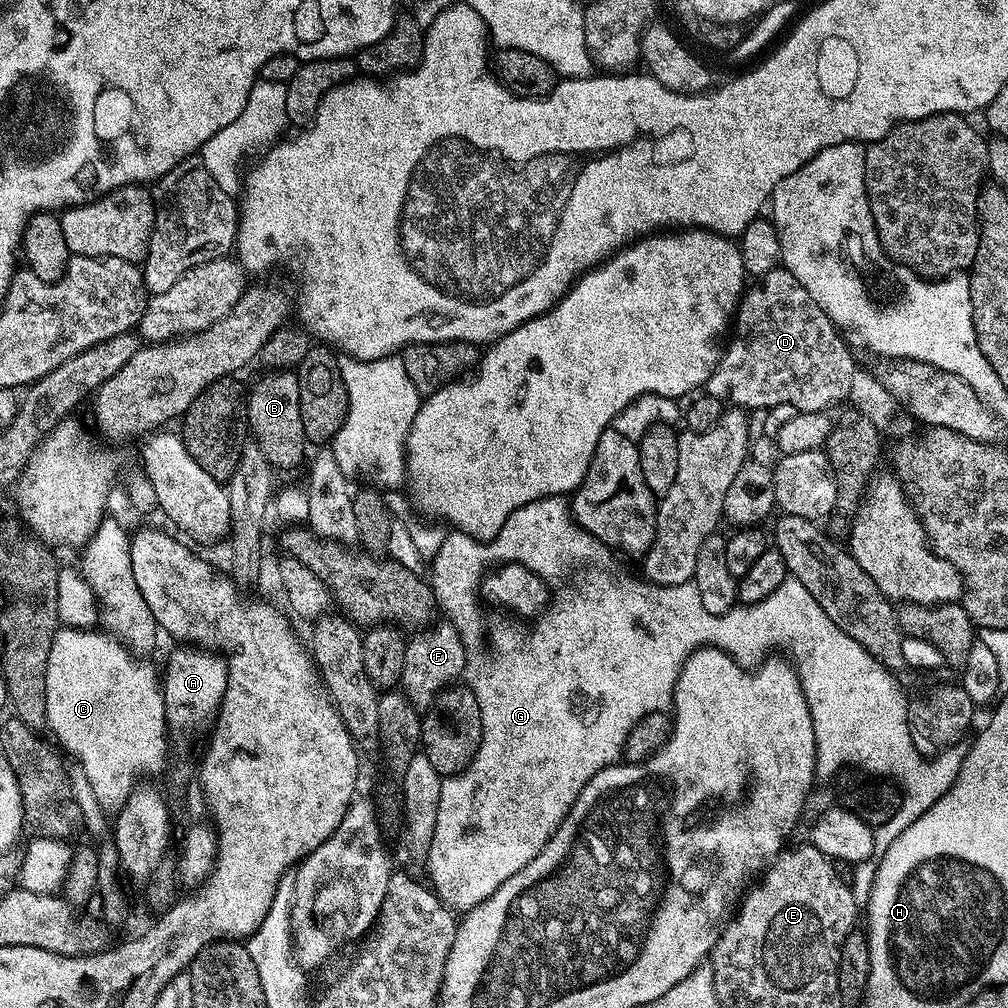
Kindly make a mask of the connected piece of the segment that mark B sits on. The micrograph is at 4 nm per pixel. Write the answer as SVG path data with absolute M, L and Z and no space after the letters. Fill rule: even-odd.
M273 371L264 374L246 396L248 426L255 447L269 461L273 469L296 468L304 460L306 437L302 426L300 387L295 371Z

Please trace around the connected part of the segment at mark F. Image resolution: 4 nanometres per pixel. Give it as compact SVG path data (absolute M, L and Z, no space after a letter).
M436 622L413 636L416 637L406 643L406 662L402 666L399 687L415 708L427 710L445 688L455 685L459 681L456 679L464 676L468 655L464 653L464 643L453 624Z

